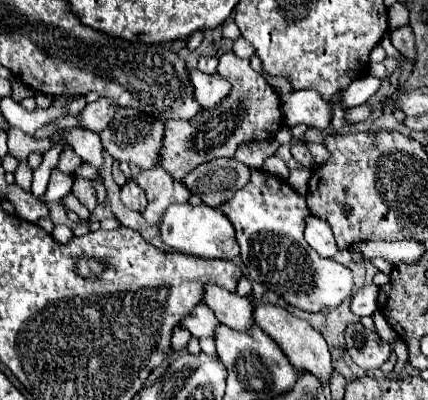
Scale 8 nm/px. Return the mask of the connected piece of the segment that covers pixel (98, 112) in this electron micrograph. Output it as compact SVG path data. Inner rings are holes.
M100 97L94 103L86 103L86 107L76 117L80 121L80 127L100 133L110 123L114 109L116 109L114 101L106 101L106 97Z

